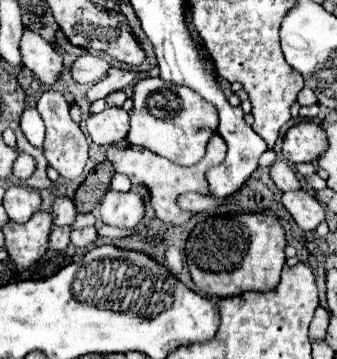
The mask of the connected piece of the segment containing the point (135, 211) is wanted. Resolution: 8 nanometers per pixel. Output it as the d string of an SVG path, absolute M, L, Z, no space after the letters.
M108 189L108 193L100 201L100 215L106 225L132 229L144 217L144 201L134 189L126 193Z

